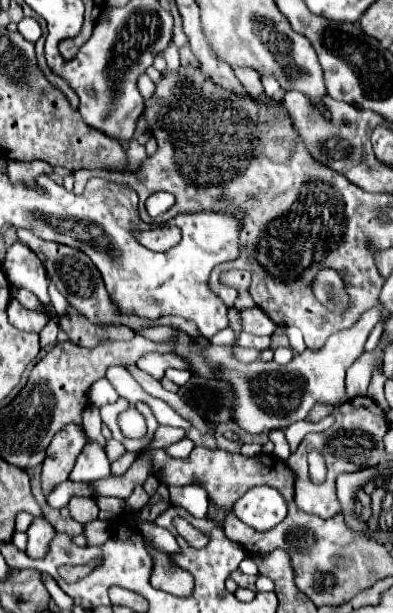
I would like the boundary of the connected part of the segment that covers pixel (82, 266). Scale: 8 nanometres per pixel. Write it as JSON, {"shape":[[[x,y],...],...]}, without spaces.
{"shape":[[[17,230],[17,238],[19,242],[27,244],[37,256],[39,260],[43,262],[51,282],[57,286],[57,290],[67,298],[67,302],[77,308],[89,322],[97,324],[97,326],[113,326],[113,324],[121,324],[121,326],[129,326],[133,330],[139,330],[139,328],[151,328],[155,324],[163,324],[163,326],[173,326],[177,330],[185,330],[187,334],[195,334],[195,324],[187,322],[185,318],[177,318],[177,316],[163,316],[163,318],[157,318],[155,322],[151,320],[139,320],[137,316],[123,316],[119,312],[115,312],[115,306],[111,304],[109,296],[107,296],[107,290],[105,290],[105,284],[101,280],[101,274],[99,270],[95,268],[95,264],[89,260],[87,254],[83,254],[81,250],[75,250],[71,246],[63,246],[63,244],[57,244],[57,242],[47,242],[47,240],[41,240],[39,236],[35,236],[33,232],[27,232],[27,230]]]}

